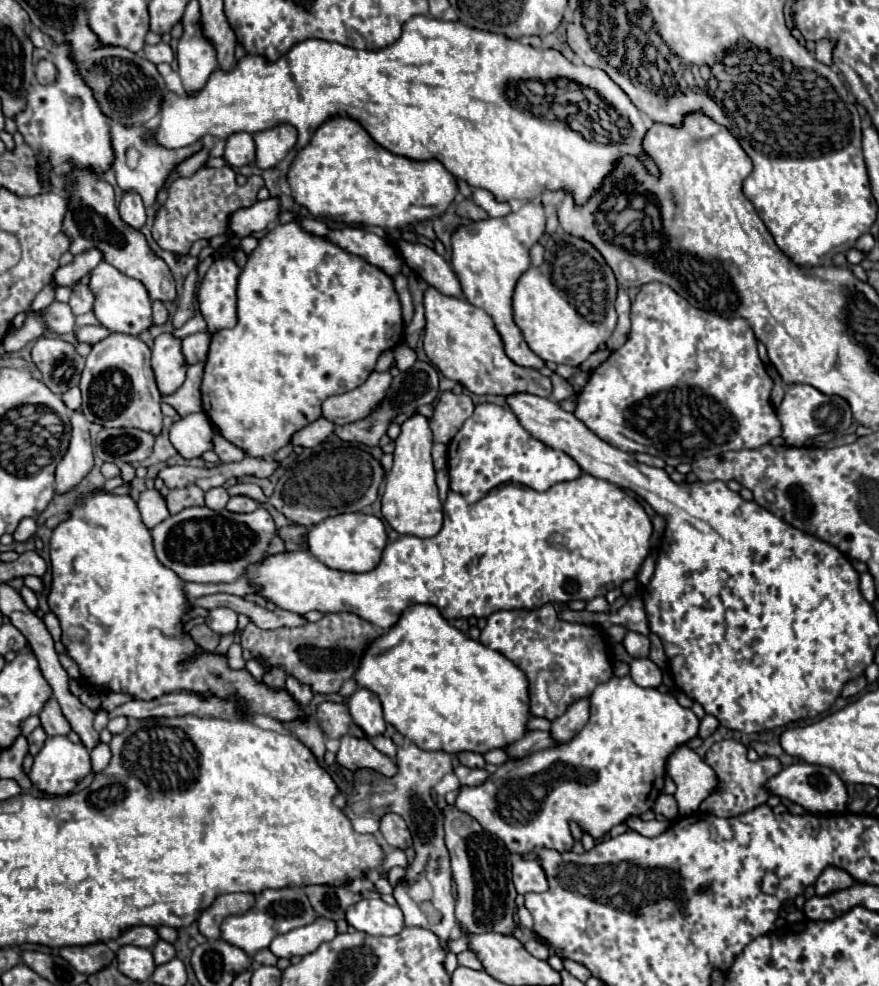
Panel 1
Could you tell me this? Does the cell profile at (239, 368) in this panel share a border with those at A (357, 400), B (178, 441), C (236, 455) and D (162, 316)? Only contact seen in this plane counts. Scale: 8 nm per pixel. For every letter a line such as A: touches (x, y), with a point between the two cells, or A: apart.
A: touches (344, 392)
B: touches (208, 419)
C: touches (230, 442)
D: apart

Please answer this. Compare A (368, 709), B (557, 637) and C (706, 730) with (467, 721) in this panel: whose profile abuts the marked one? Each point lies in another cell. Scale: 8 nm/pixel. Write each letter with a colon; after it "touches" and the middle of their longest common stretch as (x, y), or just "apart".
A: touches (378, 699)
B: touches (516, 667)
C: apart

